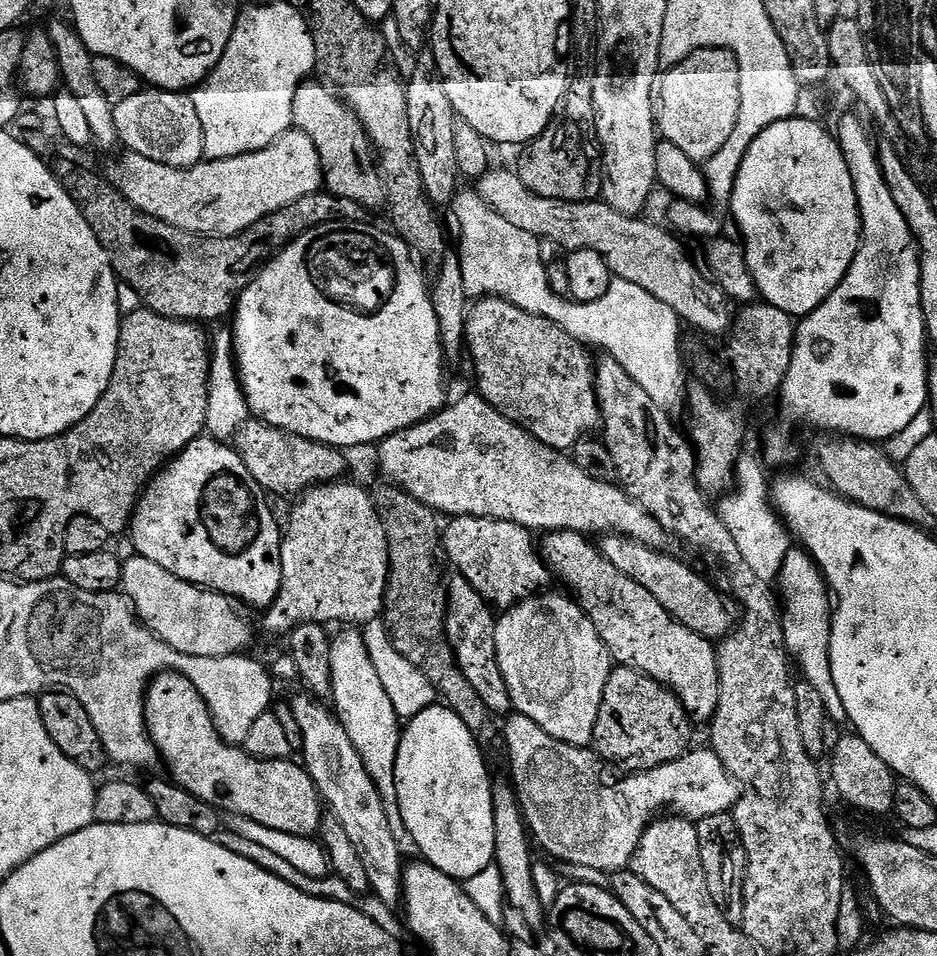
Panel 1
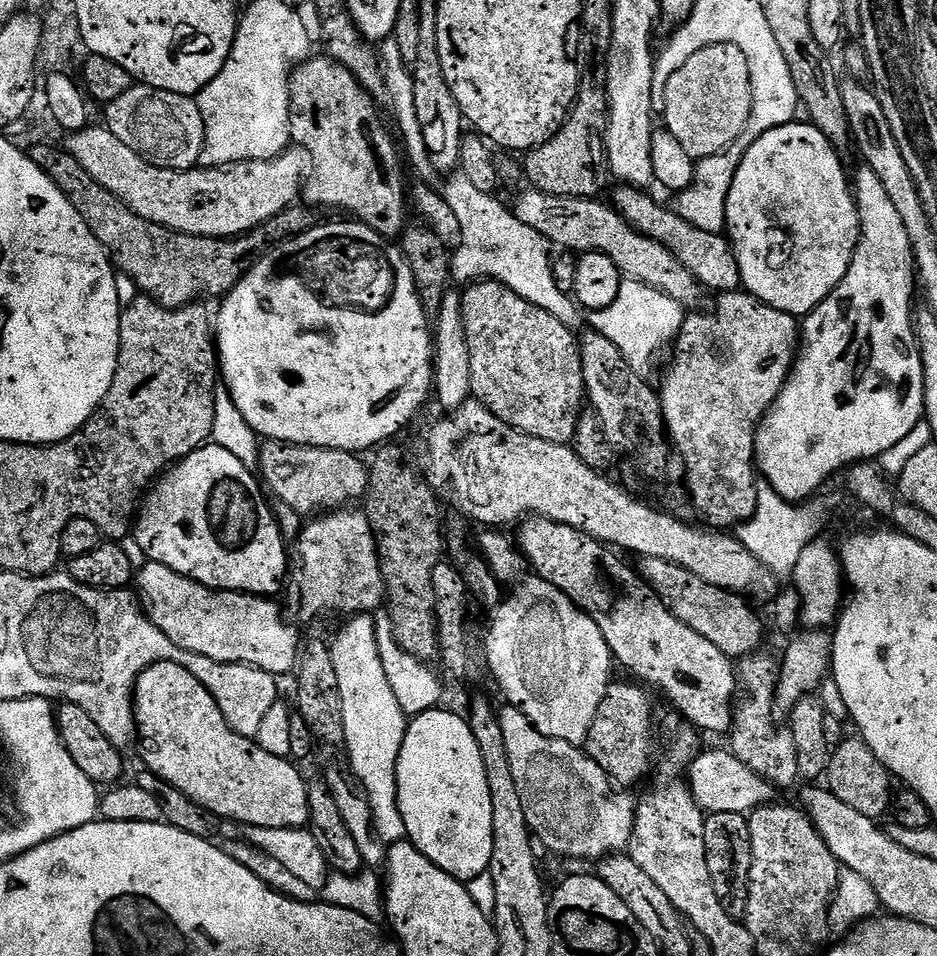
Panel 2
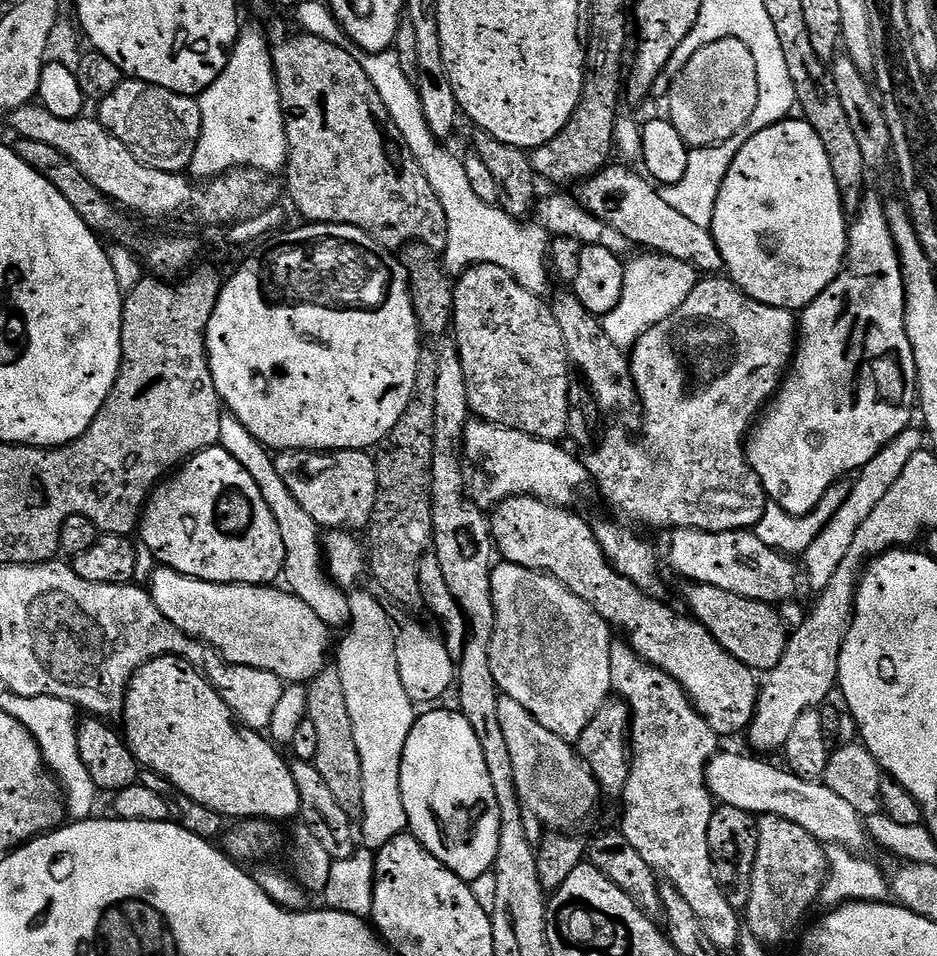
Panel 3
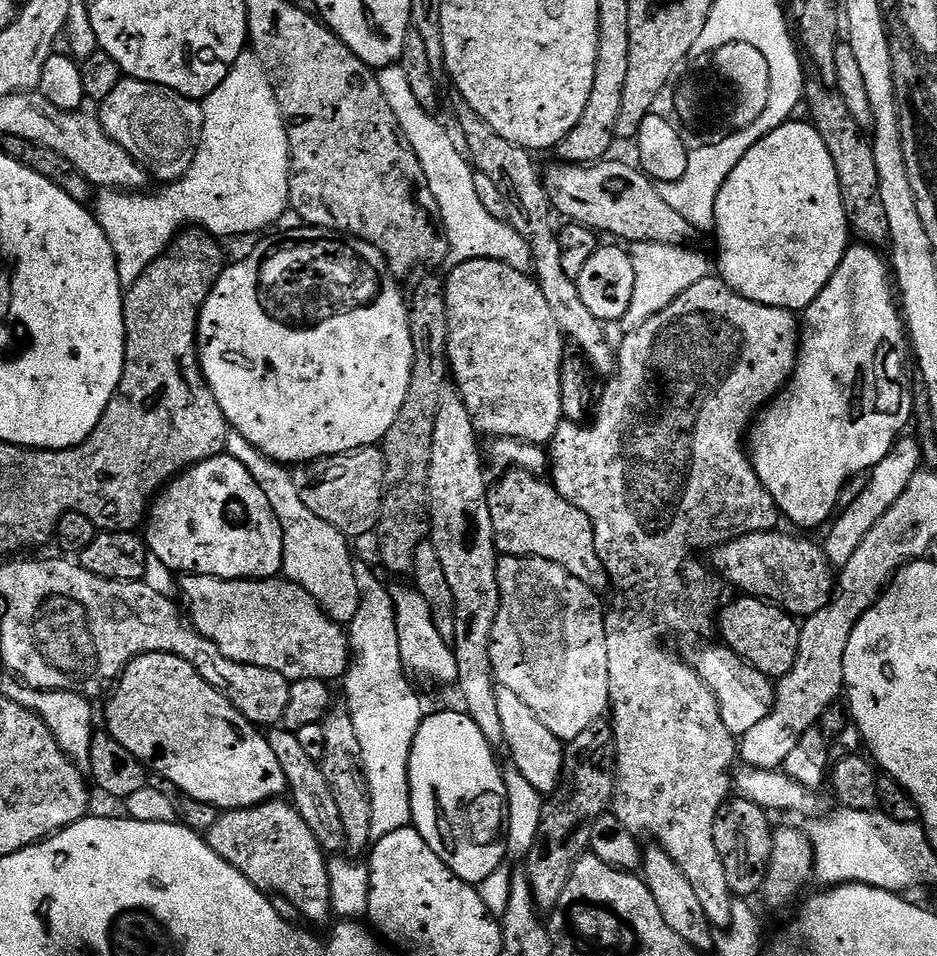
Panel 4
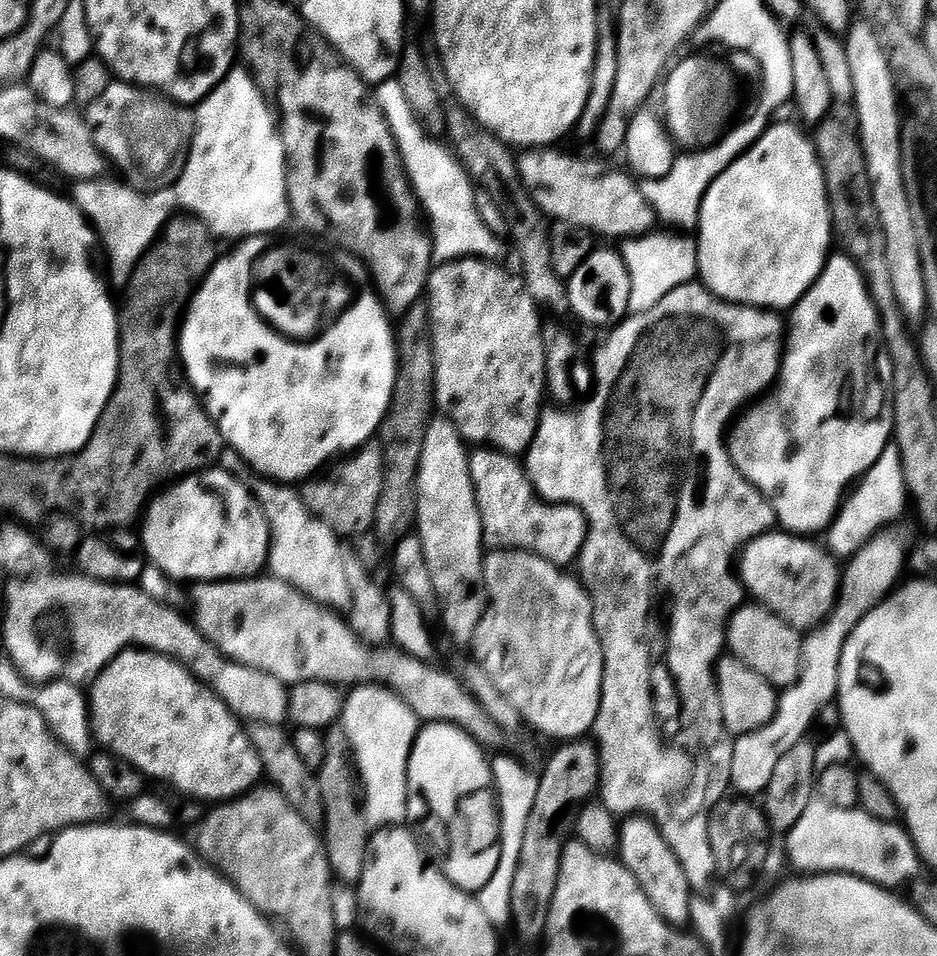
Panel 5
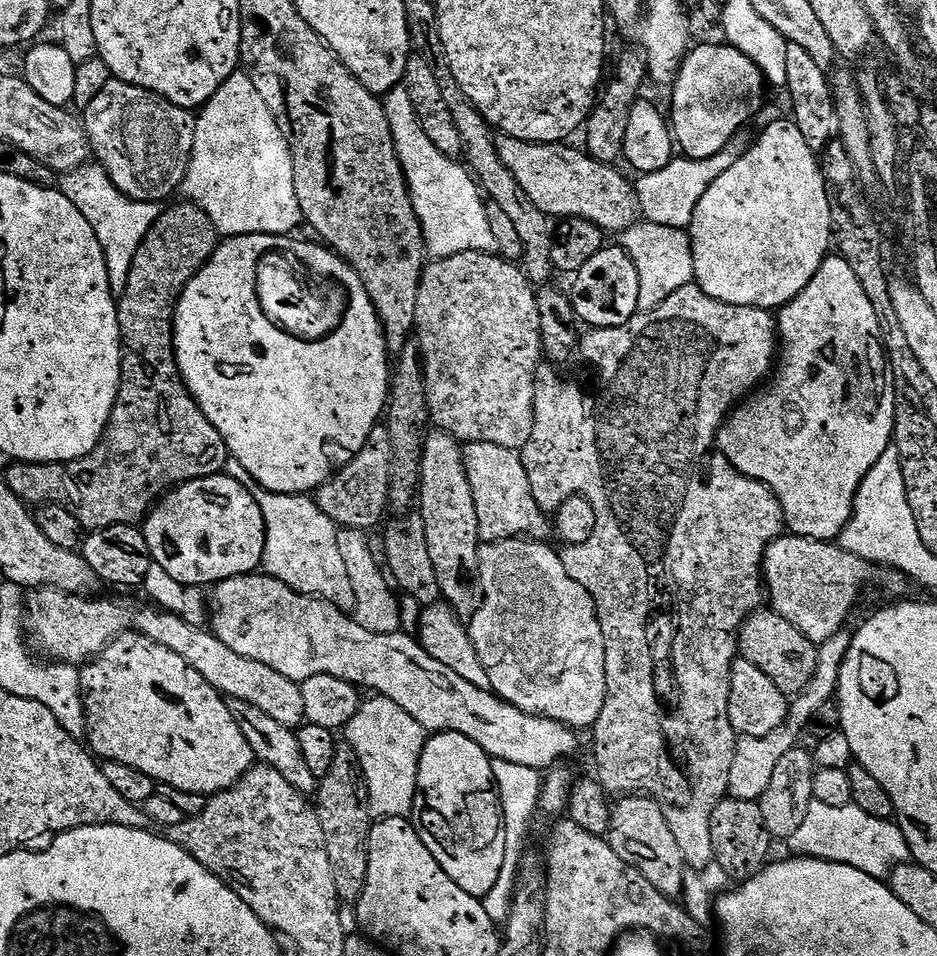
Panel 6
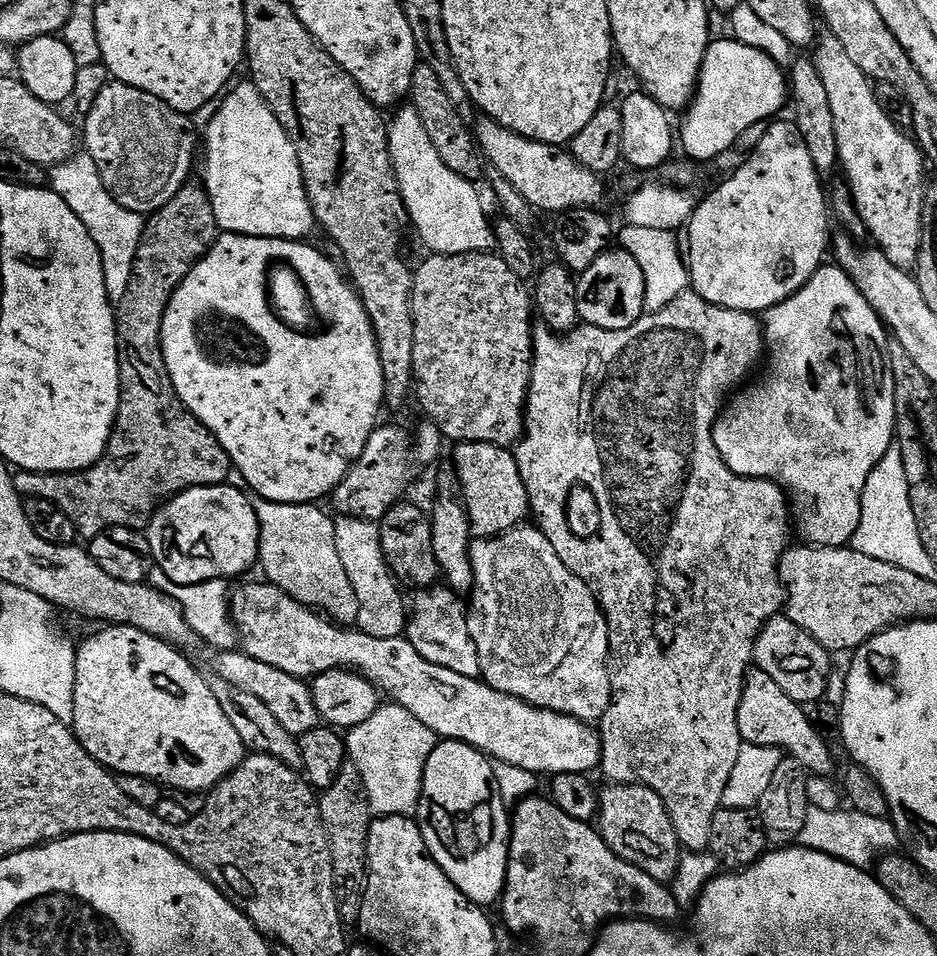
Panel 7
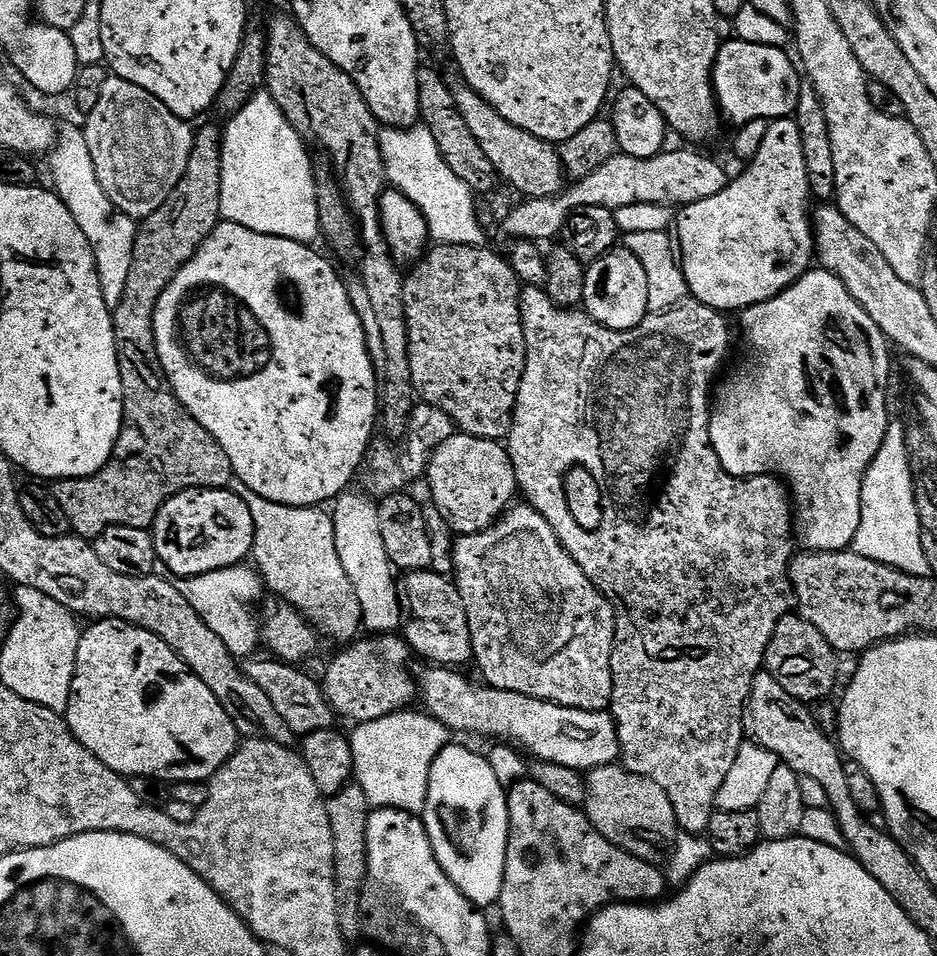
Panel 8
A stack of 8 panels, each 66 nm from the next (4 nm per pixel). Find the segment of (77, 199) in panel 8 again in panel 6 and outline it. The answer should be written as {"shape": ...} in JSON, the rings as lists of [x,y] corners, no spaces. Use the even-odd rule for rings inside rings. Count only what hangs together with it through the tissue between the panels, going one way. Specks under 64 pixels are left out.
{"shape":[[[89,162],[76,168],[73,172],[65,172],[59,177],[58,190],[78,210],[82,210],[82,218],[94,226],[94,234],[98,234],[98,242],[104,251],[106,266],[108,267],[108,281],[112,287],[112,295],[121,296],[126,290],[126,282],[130,278],[130,266],[146,238],[146,234],[154,226],[154,222],[161,214],[160,204],[138,202],[132,200],[106,174],[106,170],[95,162]]]}

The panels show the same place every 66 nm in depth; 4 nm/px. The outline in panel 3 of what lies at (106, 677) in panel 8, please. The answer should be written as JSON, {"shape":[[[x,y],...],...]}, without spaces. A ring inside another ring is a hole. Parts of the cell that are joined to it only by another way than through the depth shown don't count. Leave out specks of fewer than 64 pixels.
{"shape":[[[159,656],[150,662],[146,662],[139,670],[132,675],[132,681],[128,684],[128,691],[124,693],[124,711],[122,713],[122,721],[124,720],[124,728],[122,727],[122,735],[127,743],[128,748],[135,754],[136,760],[145,769],[148,768],[152,772],[157,772],[161,776],[161,781],[172,784],[178,791],[184,795],[188,795],[194,802],[198,802],[202,806],[214,810],[223,818],[233,816],[233,821],[241,820],[267,820],[269,822],[281,822],[280,820],[294,821],[300,815],[300,802],[298,794],[298,785],[294,782],[289,768],[289,761],[283,760],[276,753],[277,747],[269,740],[263,740],[261,733],[254,728],[245,728],[236,715],[230,710],[230,706],[226,706],[224,699],[212,689],[210,681],[202,675],[190,662],[186,662],[180,656]]]}

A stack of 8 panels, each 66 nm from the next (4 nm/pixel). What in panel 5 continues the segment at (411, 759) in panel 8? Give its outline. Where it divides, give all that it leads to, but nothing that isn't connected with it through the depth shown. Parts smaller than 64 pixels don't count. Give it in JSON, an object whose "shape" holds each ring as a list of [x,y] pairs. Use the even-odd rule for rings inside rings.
{"shape":[[[379,684],[356,686],[347,693],[342,713],[342,725],[351,744],[351,755],[354,757],[358,776],[364,779],[364,792],[368,795],[366,812],[371,823],[376,826],[400,826],[408,816],[408,784],[410,788],[410,769],[408,759],[412,756],[412,746],[420,735],[422,721],[419,716],[394,695],[389,688]]]}

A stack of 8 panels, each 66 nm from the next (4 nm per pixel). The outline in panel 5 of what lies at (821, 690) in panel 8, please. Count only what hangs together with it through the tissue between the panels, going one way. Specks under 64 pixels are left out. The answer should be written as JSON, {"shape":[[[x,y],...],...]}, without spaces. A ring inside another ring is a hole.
{"shape":[[[755,602],[745,603],[732,616],[728,624],[727,647],[735,659],[766,678],[777,690],[786,689],[796,683],[805,665],[801,633],[789,626],[782,617],[775,616],[764,605]]]}

